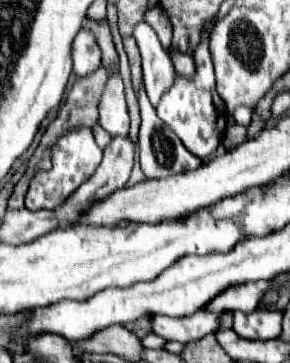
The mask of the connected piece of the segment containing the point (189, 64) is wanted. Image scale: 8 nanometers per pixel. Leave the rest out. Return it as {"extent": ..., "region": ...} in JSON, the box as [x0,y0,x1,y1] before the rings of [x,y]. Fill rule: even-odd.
{"extent":[168,46,194,76],"region":[[[172,46],[168,48],[168,54],[170,54],[172,64],[174,64],[174,70],[176,70],[178,74],[182,74],[182,76],[190,76],[190,74],[194,74],[194,60],[192,60],[192,56],[182,54],[182,52],[174,50]]]}

